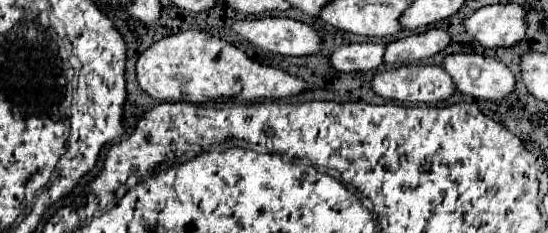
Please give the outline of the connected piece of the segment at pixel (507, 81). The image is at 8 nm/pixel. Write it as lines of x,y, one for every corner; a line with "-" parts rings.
458,53
444,59
444,69
454,77
460,93
476,99
498,101
516,87
514,73
502,63
478,53

